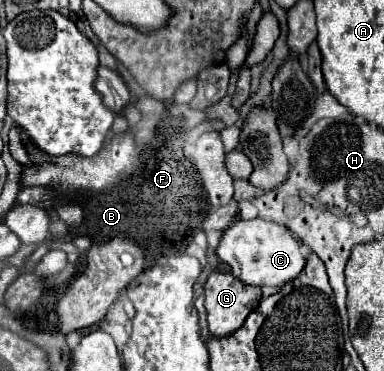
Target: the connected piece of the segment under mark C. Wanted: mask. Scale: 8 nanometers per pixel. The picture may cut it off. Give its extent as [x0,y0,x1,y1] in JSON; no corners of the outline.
[217,219,307,287]

